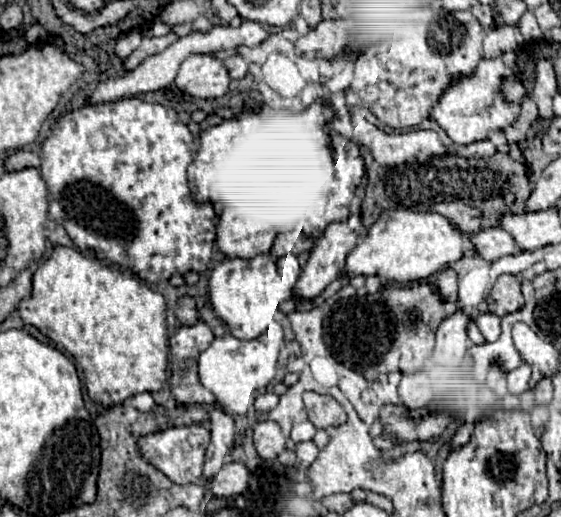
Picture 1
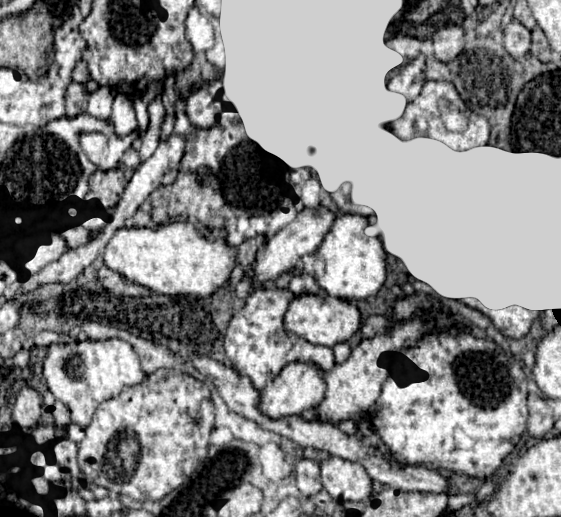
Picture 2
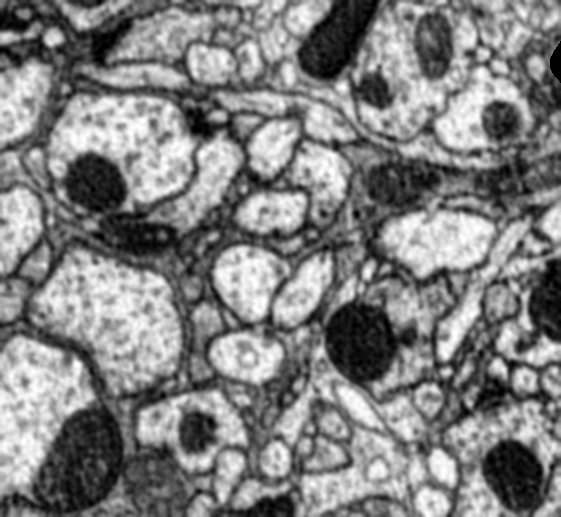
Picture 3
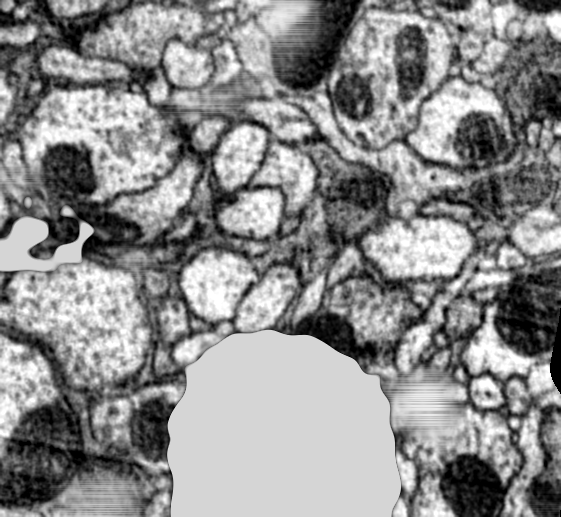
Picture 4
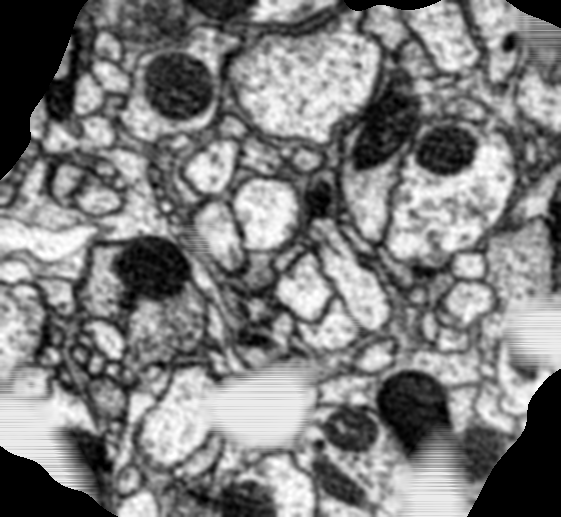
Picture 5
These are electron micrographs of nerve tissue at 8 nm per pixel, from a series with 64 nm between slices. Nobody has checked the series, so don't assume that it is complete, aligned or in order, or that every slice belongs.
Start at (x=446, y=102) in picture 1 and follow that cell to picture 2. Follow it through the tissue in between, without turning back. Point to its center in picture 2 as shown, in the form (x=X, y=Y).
(x=84, y=372)

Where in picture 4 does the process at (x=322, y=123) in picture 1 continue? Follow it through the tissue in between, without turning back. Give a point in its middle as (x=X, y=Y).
(x=240, y=153)

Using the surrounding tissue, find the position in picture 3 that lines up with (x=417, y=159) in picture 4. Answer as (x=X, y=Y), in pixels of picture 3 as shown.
(x=445, y=151)

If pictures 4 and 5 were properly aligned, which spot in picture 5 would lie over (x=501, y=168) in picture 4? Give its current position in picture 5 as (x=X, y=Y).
(x=215, y=515)

